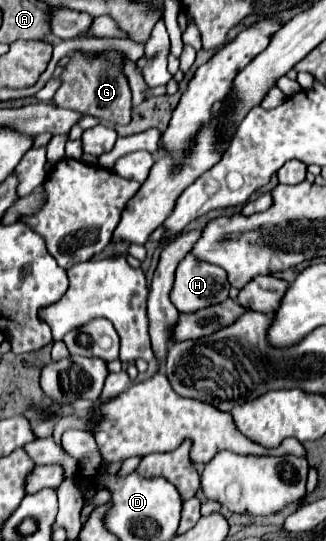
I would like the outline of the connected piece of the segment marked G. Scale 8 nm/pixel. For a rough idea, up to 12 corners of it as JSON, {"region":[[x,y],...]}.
{"region":[[71,54],[55,106],[109,124],[131,122],[117,56]]}

